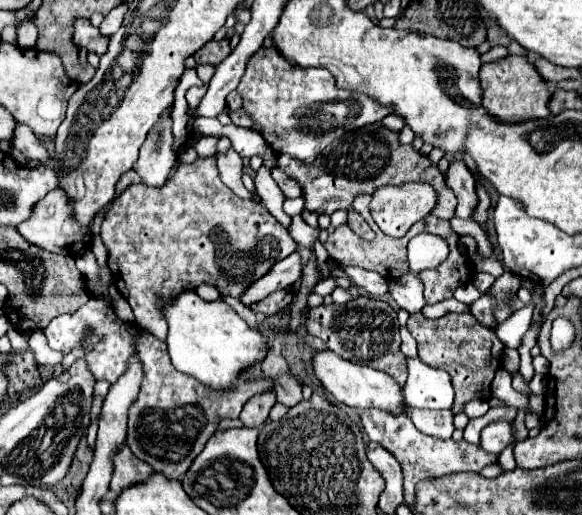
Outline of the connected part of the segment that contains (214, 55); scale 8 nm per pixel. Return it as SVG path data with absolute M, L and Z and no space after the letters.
M226 37L222 41L210 41L208 45L204 45L204 49L194 53L194 59L200 65L214 65L216 67L216 65L220 65L222 59L228 57L230 51L232 51L230 49L230 39Z

